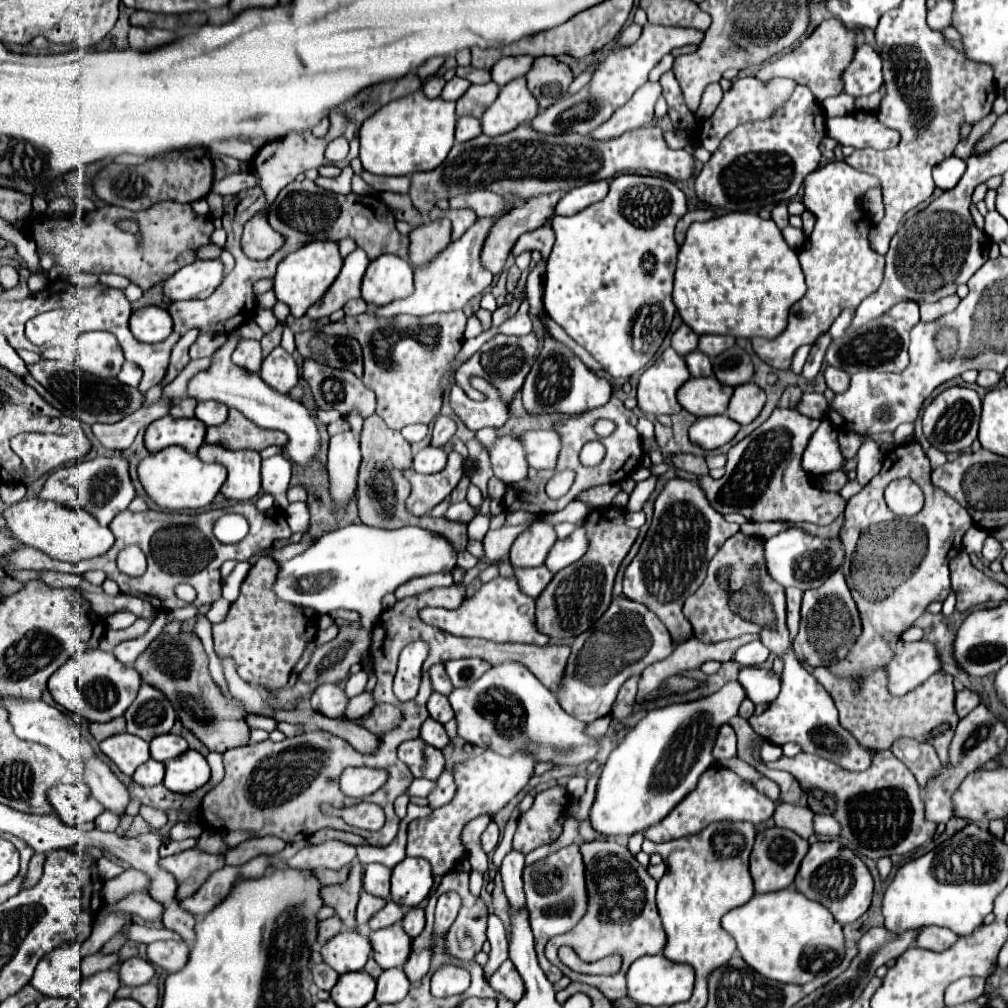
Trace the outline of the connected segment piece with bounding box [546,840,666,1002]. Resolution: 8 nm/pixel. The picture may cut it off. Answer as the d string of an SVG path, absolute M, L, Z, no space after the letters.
M592 840L580 846L580 854L586 866L586 890L588 890L588 910L582 920L562 936L552 938L546 944L546 958L562 968L558 960L558 948L562 944L572 946L574 952L584 960L600 960L612 954L622 956L624 966L622 972L612 976L580 976L570 980L580 980L584 984L596 986L608 1000L618 1000L626 994L624 974L634 960L646 954L660 954L666 944L666 934L662 930L662 922L656 910L656 880L648 874L648 870L628 852L624 844L616 840Z

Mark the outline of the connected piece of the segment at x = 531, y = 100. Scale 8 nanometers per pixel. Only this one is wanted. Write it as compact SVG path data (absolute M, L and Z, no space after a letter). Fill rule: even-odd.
M516 78L508 82L496 102L486 108L482 116L482 132L486 136L500 136L524 122L530 122L538 114L538 102L526 86L526 78Z

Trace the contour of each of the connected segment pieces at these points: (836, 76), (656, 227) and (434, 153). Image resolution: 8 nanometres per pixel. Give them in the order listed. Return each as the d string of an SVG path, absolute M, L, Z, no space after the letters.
M836 16L826 18L818 24L818 28L802 38L794 50L790 50L788 54L776 58L772 64L766 64L760 72L758 78L760 80L768 80L770 76L786 76L796 80L798 84L804 84L812 90L812 94L818 98L818 102L822 102L828 96L838 96L842 92L842 82L840 82L840 74L842 70L846 70L846 66L852 60L854 54L854 32L848 30Z
M618 174L612 178L610 192L604 200L588 206L580 214L552 218L556 242L546 264L544 308L612 378L630 378L646 368L670 330L676 312L672 302L672 276L678 254L674 226L684 214L686 196L670 180L642 174Z
M416 90L414 94L382 106L358 131L359 158L364 170L382 176L406 176L440 166L455 142L456 103L442 98L430 100Z

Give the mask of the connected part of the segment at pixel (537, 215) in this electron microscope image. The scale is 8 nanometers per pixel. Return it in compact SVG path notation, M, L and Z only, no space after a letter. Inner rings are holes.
M562 190L542 194L540 198L530 198L522 206L516 206L506 216L502 216L494 224L494 228L490 230L484 242L482 264L490 272L502 272L504 262L512 246L516 244L518 236L544 226L552 218L554 206L558 204L560 198L562 198Z

